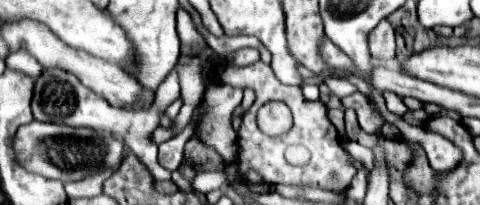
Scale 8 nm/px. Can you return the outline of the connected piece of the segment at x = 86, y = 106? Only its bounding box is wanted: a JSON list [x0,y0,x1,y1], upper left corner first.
[32,68,180,180]

